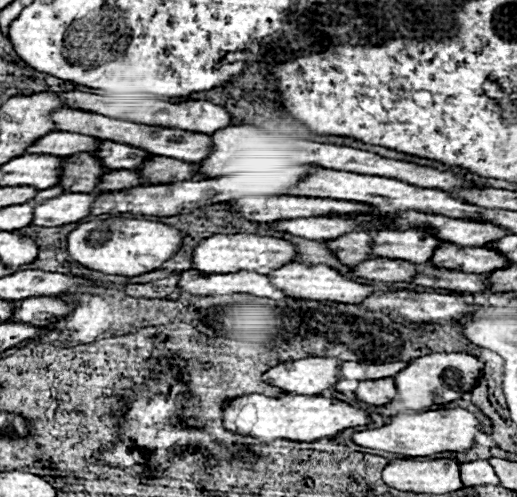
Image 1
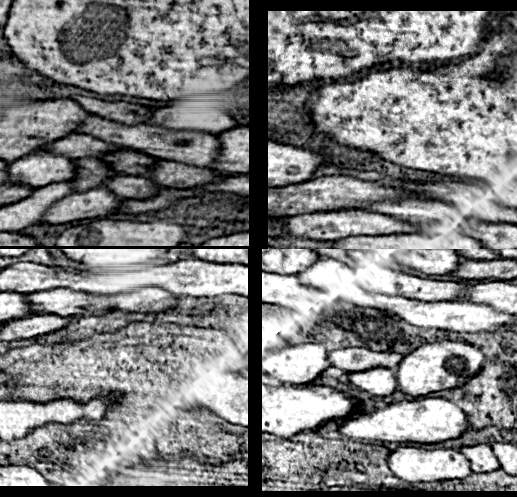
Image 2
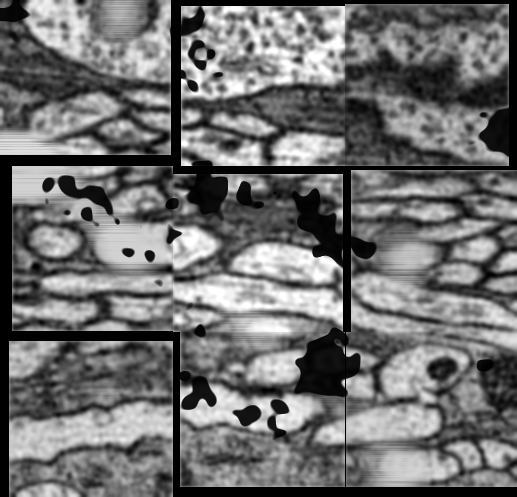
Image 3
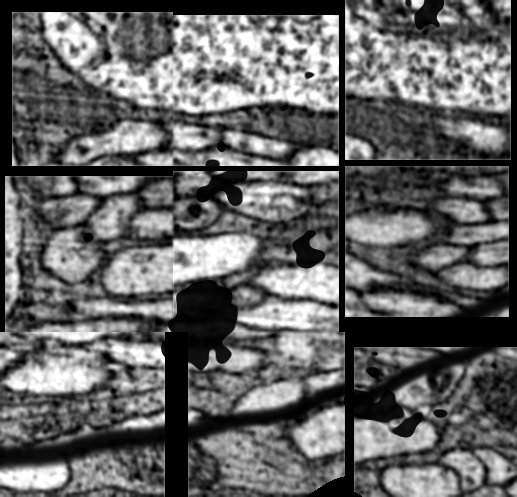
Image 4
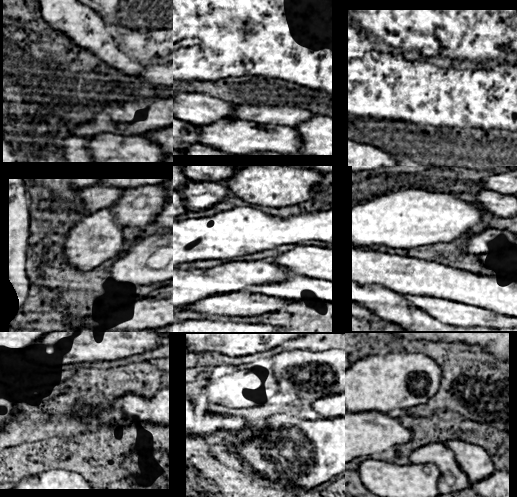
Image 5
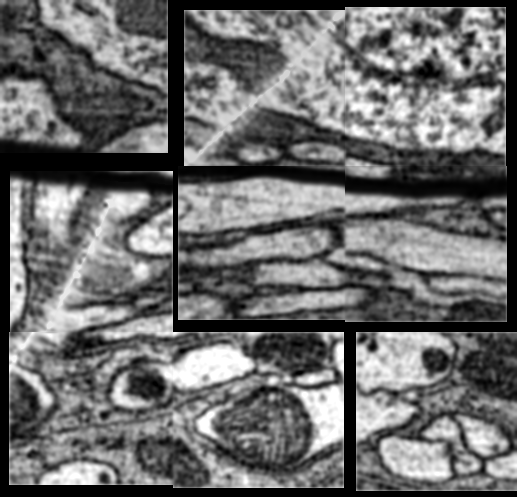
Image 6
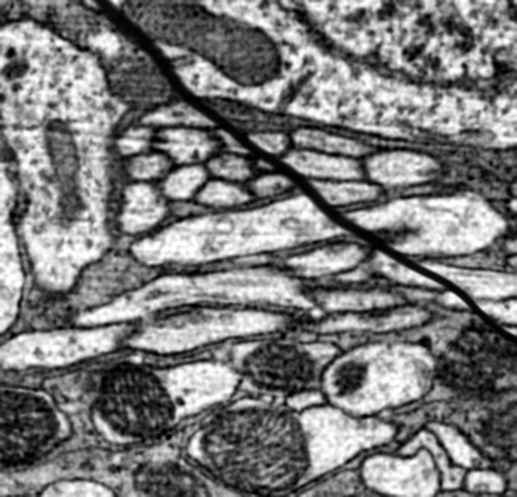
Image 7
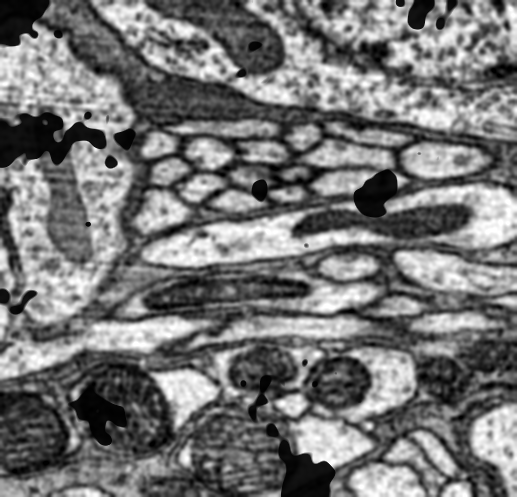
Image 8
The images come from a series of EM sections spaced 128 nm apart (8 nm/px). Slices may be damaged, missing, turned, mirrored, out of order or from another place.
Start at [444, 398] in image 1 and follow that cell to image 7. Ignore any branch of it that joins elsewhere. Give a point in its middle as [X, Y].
[376, 378]

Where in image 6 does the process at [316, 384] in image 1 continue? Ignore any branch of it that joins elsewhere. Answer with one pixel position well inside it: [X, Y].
[149, 385]

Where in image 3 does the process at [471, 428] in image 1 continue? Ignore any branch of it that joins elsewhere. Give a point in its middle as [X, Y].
[408, 422]

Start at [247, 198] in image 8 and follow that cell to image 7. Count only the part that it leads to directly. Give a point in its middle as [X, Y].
[215, 194]

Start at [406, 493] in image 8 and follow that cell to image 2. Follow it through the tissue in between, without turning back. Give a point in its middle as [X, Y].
[412, 465]

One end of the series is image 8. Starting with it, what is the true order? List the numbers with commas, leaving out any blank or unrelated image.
8, 7, 6, 5, 4, 3, 2, 1

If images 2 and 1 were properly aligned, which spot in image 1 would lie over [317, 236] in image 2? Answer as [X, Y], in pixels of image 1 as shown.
[314, 220]

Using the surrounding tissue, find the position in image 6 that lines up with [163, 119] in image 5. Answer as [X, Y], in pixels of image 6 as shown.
[154, 141]

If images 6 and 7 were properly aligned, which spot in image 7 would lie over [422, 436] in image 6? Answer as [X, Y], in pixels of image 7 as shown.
[413, 452]

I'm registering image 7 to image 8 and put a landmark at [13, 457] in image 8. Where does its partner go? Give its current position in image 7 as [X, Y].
[16, 453]

